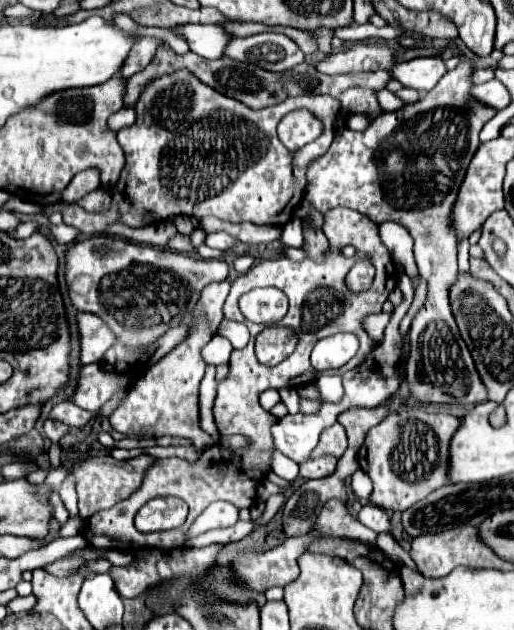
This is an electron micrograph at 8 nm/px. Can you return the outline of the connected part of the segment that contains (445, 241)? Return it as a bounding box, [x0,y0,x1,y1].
[306,63,494,405]

